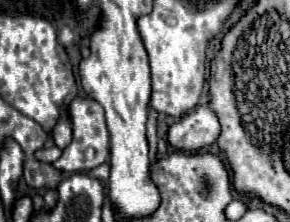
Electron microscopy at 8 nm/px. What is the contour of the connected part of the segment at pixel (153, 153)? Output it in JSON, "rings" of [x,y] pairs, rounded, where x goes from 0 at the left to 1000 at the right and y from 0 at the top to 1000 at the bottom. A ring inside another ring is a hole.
{"rings":[[[521,491],[503,554],[503,617],[514,662],[514,712],[521,730],[521,752],[541,721],[541,653],[545,653],[541,559],[538,559],[541,523],[545,509]]]}

